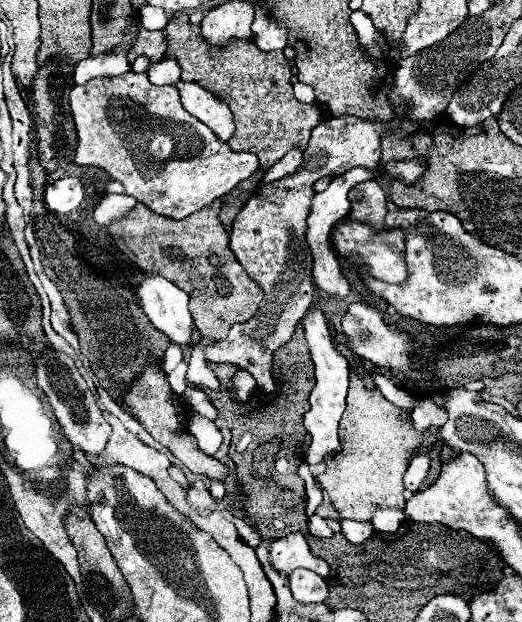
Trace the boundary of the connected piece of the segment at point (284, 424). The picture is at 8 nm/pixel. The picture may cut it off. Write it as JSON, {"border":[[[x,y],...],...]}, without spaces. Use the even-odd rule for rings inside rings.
{"border":[[[300,325],[296,327],[292,339],[284,343],[278,351],[274,351],[272,377],[276,383],[274,393],[270,395],[256,389],[254,397],[248,403],[236,403],[222,391],[208,393],[212,405],[218,409],[220,419],[226,421],[232,433],[228,455],[238,469],[238,493],[232,495],[232,501],[234,509],[241,512],[235,516],[248,525],[254,523],[258,535],[266,541],[284,537],[290,531],[306,531],[305,537],[310,537],[304,481],[298,477],[296,471],[304,461],[302,441],[306,429],[302,423],[304,413],[310,409],[308,395],[314,389],[314,363],[310,359],[310,349]]]}

